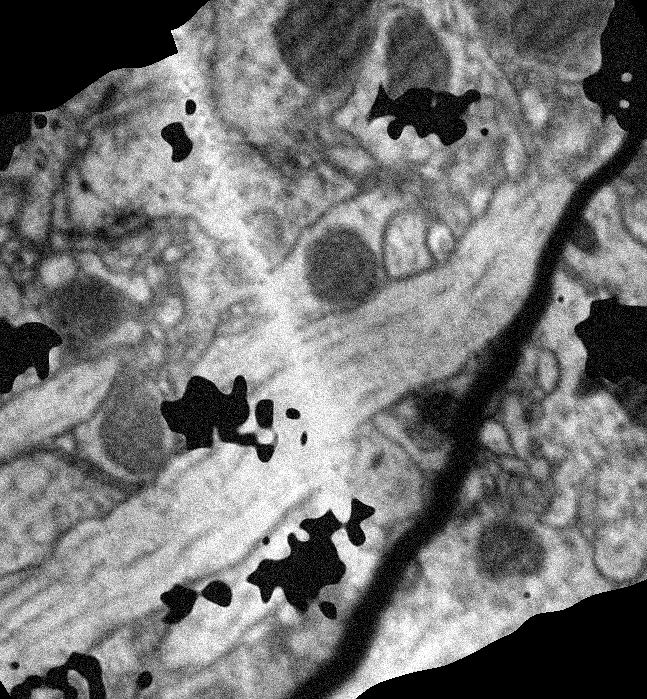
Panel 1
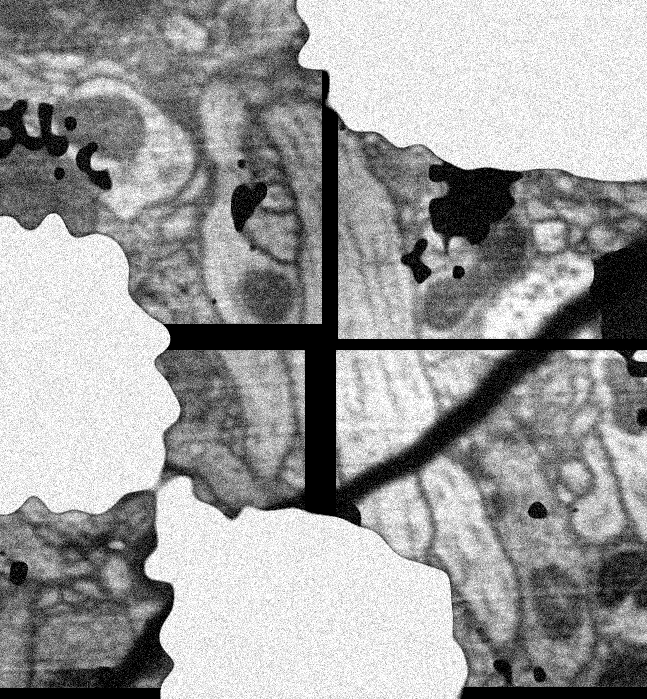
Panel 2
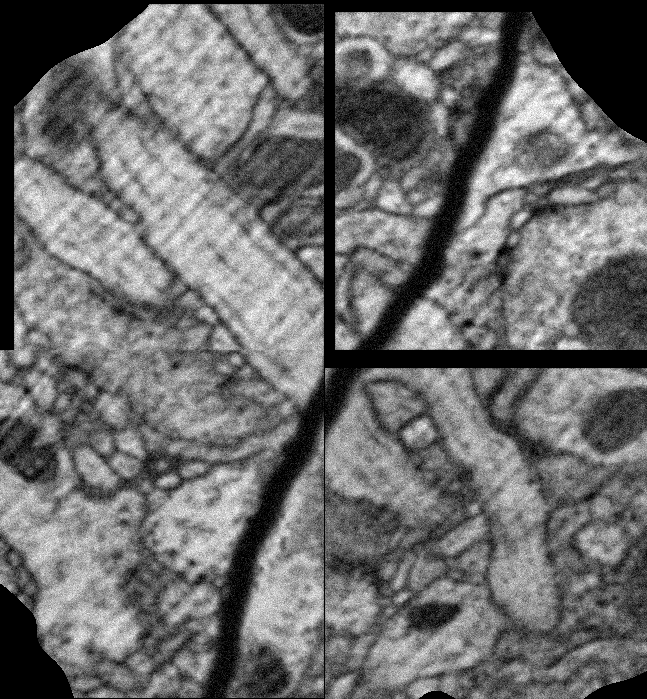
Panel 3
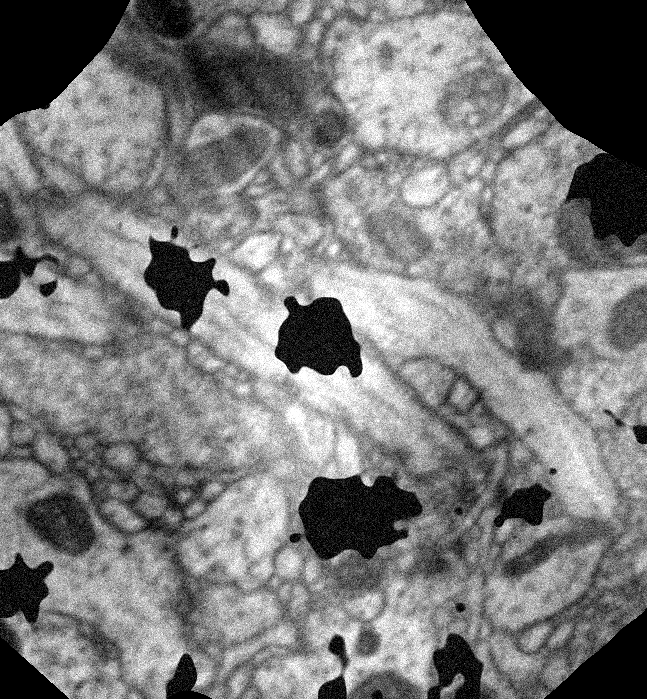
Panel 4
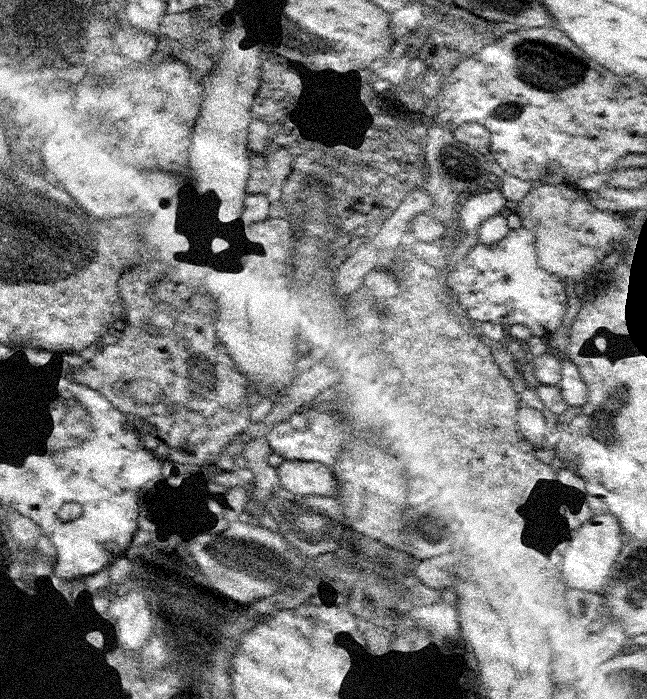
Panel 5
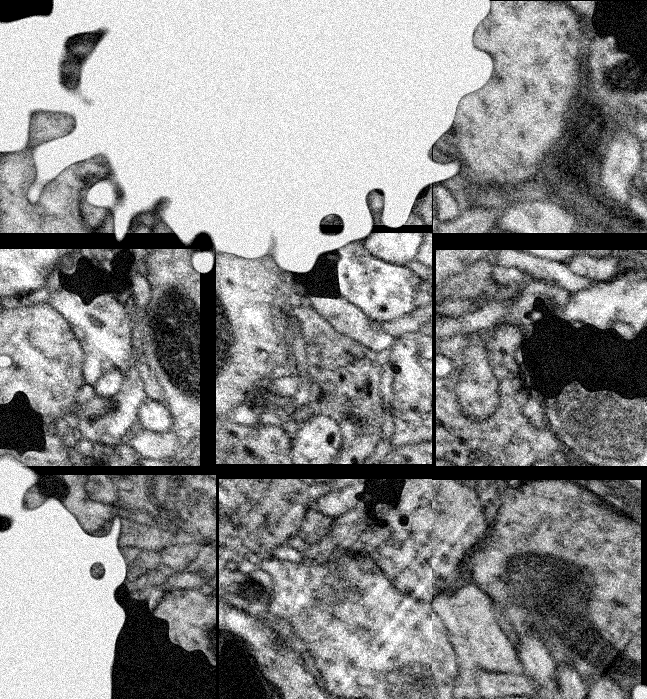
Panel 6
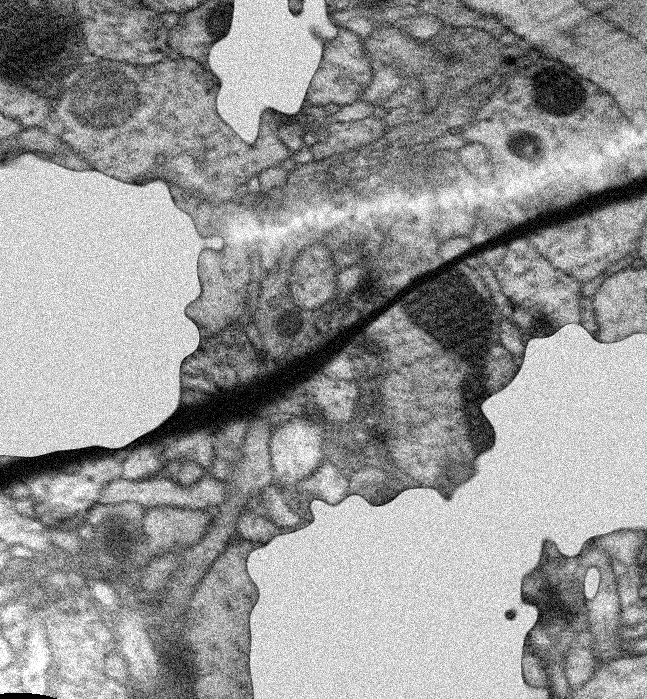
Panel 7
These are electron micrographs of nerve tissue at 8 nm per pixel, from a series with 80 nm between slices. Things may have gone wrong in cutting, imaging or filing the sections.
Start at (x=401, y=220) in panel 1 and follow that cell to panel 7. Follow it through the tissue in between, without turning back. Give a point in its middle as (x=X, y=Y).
(x=313, y=280)

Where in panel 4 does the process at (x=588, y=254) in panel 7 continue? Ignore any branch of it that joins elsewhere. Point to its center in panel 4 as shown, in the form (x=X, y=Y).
(x=230, y=617)

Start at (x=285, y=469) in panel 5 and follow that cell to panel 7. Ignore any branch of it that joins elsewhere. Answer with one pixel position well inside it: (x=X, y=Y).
(x=295, y=450)

